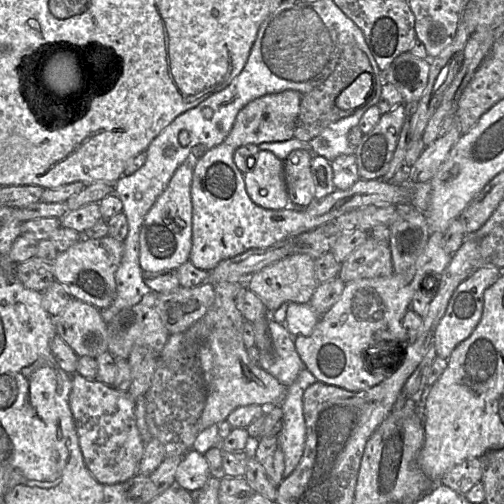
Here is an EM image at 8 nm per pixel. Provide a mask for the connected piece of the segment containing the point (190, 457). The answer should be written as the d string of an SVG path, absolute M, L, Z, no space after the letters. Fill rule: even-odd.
M194 449L182 458L176 470L176 484L188 491L200 490L210 478L210 469L205 455Z

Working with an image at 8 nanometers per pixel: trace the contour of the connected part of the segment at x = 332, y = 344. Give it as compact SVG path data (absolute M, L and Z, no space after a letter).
M435 232L417 260L413 277L393 273L347 283L339 300L321 316L312 334L294 339L306 368L318 381L349 391L369 389L385 380L398 366L409 342L402 320L414 295L428 276L441 276L451 258L445 250L444 233Z

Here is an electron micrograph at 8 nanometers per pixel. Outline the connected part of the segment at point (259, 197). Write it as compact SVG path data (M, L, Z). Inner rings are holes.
M260 150L252 171L244 174L246 190L251 200L269 210L286 209L290 205L284 161L267 150Z

